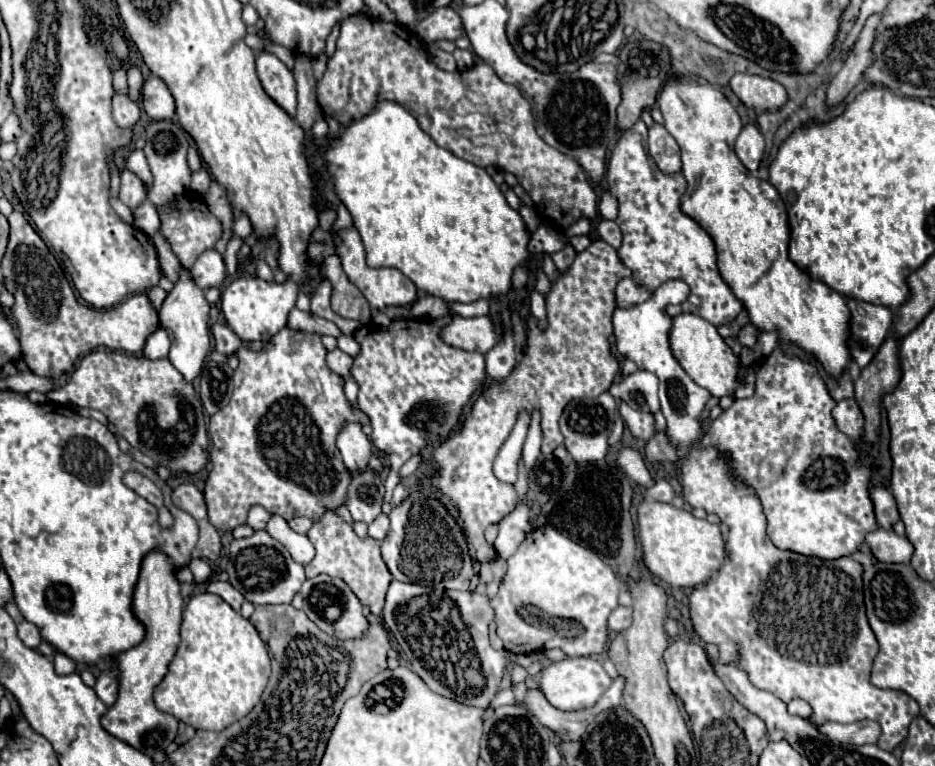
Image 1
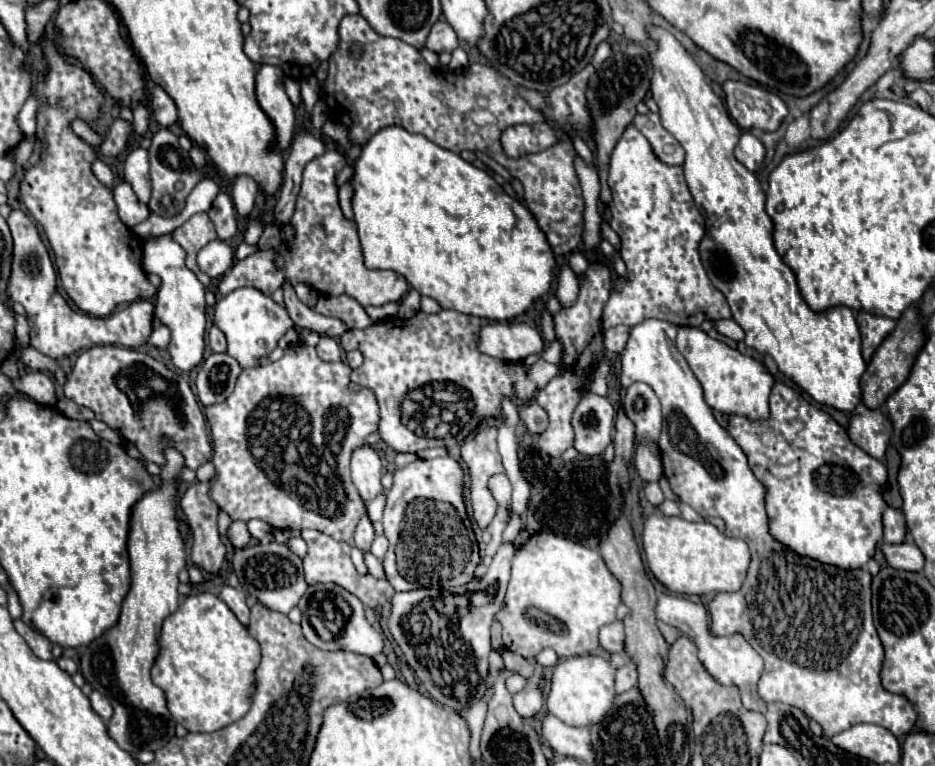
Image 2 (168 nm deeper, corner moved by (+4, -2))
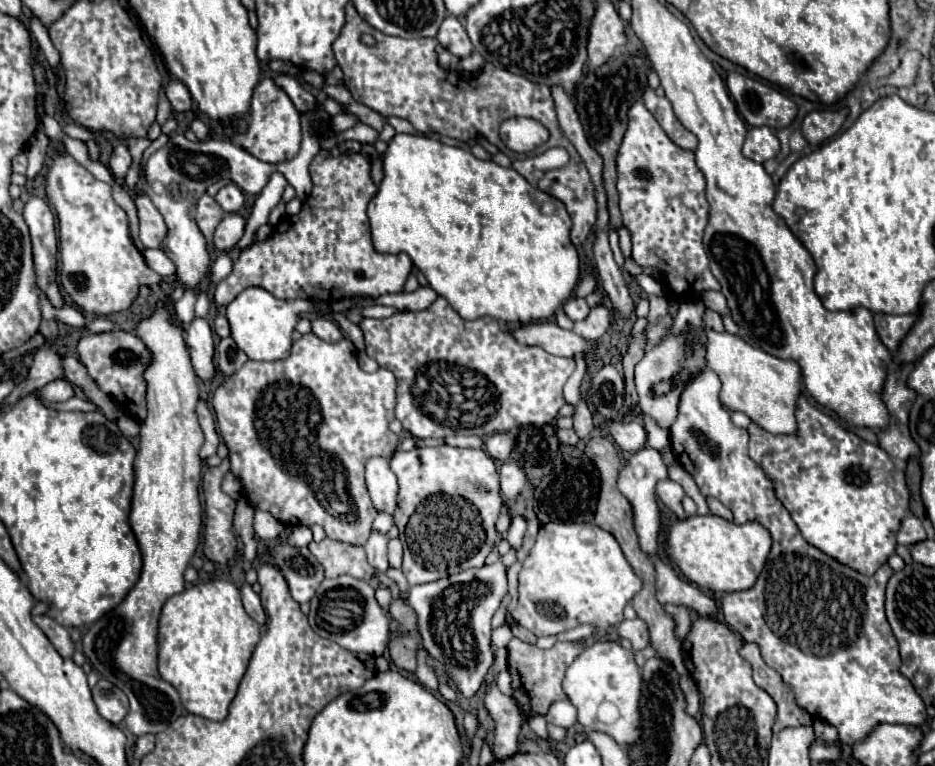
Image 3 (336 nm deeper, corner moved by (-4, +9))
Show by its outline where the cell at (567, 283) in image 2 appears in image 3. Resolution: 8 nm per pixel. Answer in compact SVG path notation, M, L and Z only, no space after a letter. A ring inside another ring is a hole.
M571 297L567 303L565 303L565 313L573 319L573 321L583 321L583 319L587 319L587 315L589 315L589 305L585 303L585 299L577 299L577 297Z

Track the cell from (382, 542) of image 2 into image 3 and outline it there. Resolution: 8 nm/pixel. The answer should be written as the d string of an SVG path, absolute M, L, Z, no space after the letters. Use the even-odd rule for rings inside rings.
M391 539L389 541L389 563L391 563L391 567L401 569L401 563L403 563L403 547L401 547L401 541L399 539Z

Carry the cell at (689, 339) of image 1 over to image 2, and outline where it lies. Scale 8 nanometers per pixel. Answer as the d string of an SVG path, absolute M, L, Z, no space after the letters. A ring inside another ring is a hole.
M681 326L677 334L677 350L687 360L695 378L701 382L705 392L705 402L721 414L741 414L751 420L767 418L769 414L769 392L773 386L773 376L765 366L751 358L743 356L739 350L727 346L721 340L711 338L707 332L691 326Z

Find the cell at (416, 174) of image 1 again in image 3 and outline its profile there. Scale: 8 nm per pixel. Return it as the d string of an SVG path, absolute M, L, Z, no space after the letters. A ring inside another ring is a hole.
M397 133L395 139L389 143L387 153L383 155L383 167L385 167L385 177L379 185L377 195L371 199L369 207L367 207L367 217L371 223L371 235L373 235L373 245L379 253L407 253L413 261L413 265L425 275L429 287L445 297L451 307L459 313L459 317L463 317L465 321L475 321L479 317L493 317L505 323L515 323L515 325L527 325L533 321L545 321L549 319L557 307L561 307L571 295L575 285L579 283L581 277L581 267L579 267L579 255L575 245L569 239L569 231L571 231L571 217L563 205L563 201L543 193L541 189L533 187L523 175L519 175L515 169L511 167L501 167L493 161L481 161L477 159L471 151L461 149L461 147L449 147L443 145L435 139L427 139L427 137L415 137L415 135L407 135L407 133Z

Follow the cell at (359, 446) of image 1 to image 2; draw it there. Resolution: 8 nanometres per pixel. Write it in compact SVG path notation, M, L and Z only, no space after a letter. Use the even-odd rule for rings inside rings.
M357 446L351 456L351 480L365 502L373 500L381 486L381 460L371 446Z

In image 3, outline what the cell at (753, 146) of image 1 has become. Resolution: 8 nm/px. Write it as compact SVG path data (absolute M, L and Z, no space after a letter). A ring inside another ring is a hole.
M753 127L747 131L743 155L757 163L765 163L779 153L779 139L769 127Z

